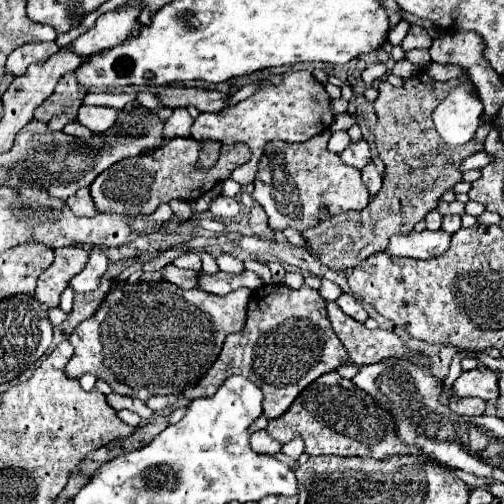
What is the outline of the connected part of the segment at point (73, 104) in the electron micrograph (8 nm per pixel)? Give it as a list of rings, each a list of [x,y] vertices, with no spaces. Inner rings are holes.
[[[68,72],[60,82],[58,88],[54,90],[54,94],[50,96],[50,100],[44,100],[36,112],[34,118],[48,122],[52,116],[56,114],[68,114],[70,118],[76,118],[78,108],[82,106],[82,98],[86,96],[86,88],[80,86],[74,78],[74,72]]]

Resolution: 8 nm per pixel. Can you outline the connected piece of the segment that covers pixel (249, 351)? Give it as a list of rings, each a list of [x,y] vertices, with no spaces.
[[[264,284],[252,292],[242,332],[226,336],[224,348],[212,368],[194,388],[188,388],[184,396],[188,400],[212,396],[226,378],[242,374],[262,388],[262,408],[272,420],[286,412],[310,382],[346,362],[348,352],[330,326],[326,306],[318,290],[312,290],[310,286],[294,290],[284,284]]]

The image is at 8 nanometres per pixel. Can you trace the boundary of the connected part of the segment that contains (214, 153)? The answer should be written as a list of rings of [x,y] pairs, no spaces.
[[[206,142],[206,144],[202,144],[200,156],[198,156],[198,162],[196,162],[196,170],[212,168],[218,162],[218,150],[220,150],[218,142]]]

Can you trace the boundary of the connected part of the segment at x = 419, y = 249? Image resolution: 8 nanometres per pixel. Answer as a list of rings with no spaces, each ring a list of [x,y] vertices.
[[[424,230],[424,232],[410,232],[402,236],[392,236],[390,244],[384,252],[392,256],[406,256],[406,258],[418,258],[428,260],[434,256],[442,256],[452,244],[452,234],[444,230]]]

